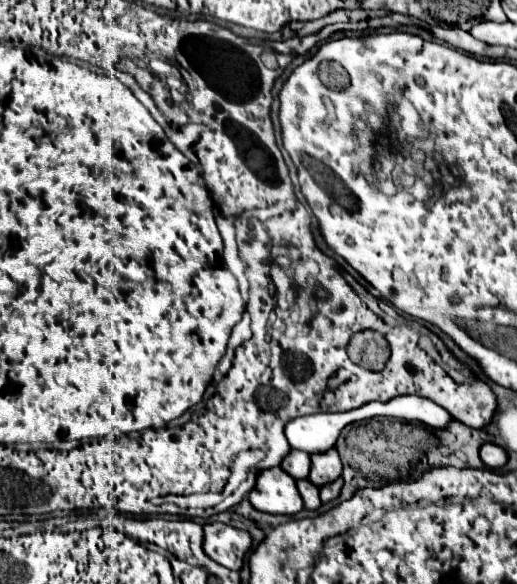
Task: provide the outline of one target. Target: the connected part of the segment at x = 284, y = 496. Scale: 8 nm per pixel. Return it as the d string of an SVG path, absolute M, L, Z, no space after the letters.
M280 466L262 470L256 478L254 490L248 494L254 508L268 514L298 514L304 504L296 490L296 480Z

